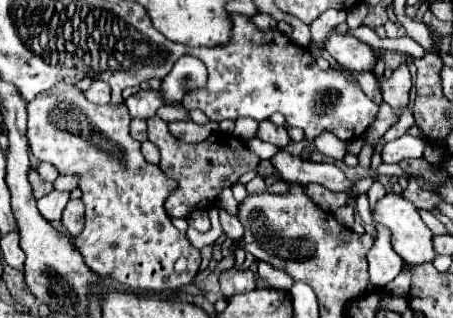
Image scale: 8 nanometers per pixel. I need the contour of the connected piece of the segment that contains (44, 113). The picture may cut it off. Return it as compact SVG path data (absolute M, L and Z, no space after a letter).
M59 83L57 87L45 91L45 93L39 93L33 101L27 103L27 139L29 139L29 147L31 147L31 153L39 159L39 161L45 161L45 163L51 163L53 167L57 167L59 175L77 175L79 177L79 189L83 191L83 203L85 203L85 231L75 239L75 247L79 249L79 253L83 255L85 263L101 277L111 277L115 279L117 283L129 287L129 289L135 289L135 291L155 291L159 295L167 295L167 291L175 291L187 283L191 283L199 271L199 265L201 265L201 253L199 249L195 249L187 235L181 233L169 219L169 215L165 213L165 199L169 197L169 191L173 191L173 187L177 183L169 183L169 179L165 179L165 175L161 175L159 167L157 165L151 165L143 159L141 155L141 143L135 141L131 135L129 135L129 121L131 121L131 115L127 111L125 105L117 105L117 107L111 107L111 105L95 105L95 103L89 103L85 99L85 95L75 87L75 85L65 85L65 83Z

